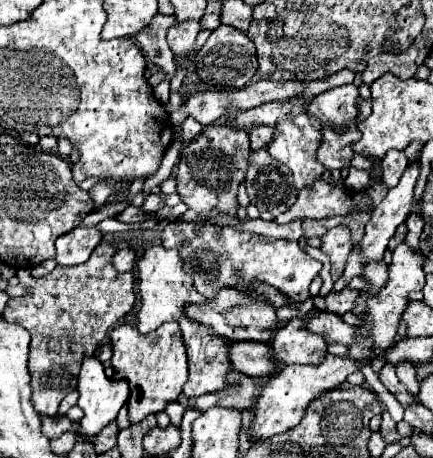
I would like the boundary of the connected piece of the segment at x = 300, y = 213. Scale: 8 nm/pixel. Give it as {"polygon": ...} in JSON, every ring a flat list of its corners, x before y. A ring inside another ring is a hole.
{"polygon":[[317,179,311,185,305,185,299,195,295,205,279,215,275,221,277,223,289,223,293,219,323,219,329,215,339,215,339,213,351,213,355,209,353,201,349,199,349,193,345,189,331,187,323,179]]}

